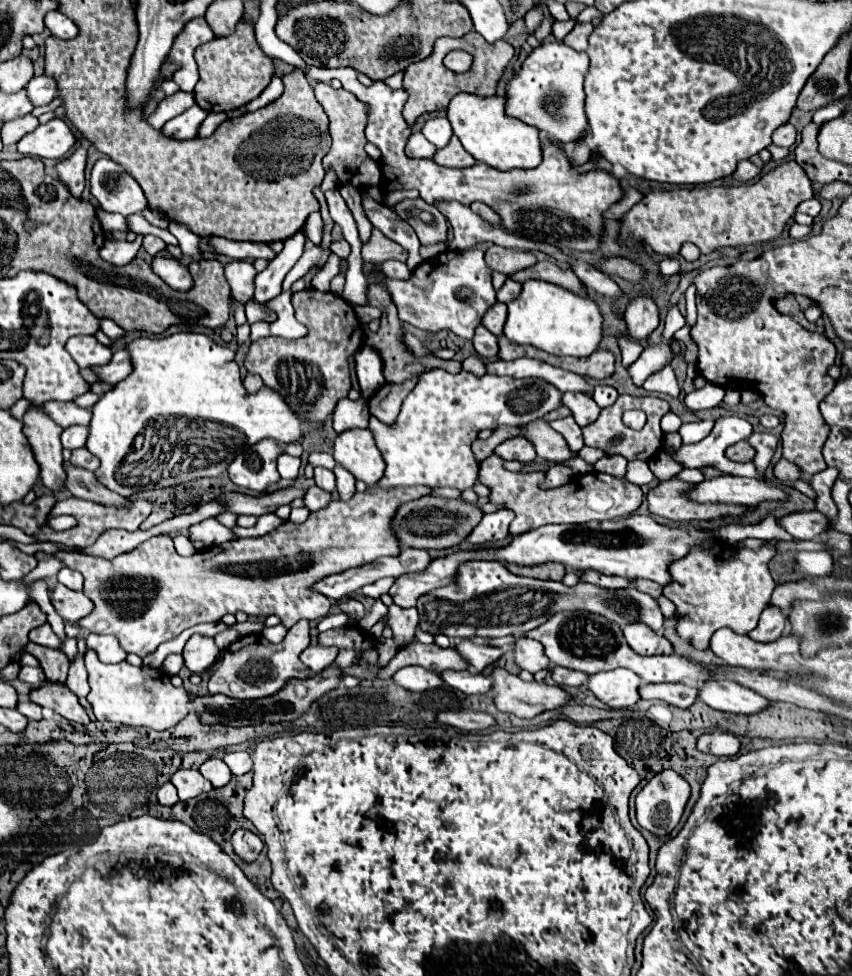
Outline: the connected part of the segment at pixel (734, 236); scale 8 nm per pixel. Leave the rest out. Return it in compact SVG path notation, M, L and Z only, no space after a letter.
M788 160L766 172L754 184L742 186L696 186L696 188L680 188L680 190L666 190L666 192L650 192L644 196L642 202L632 206L632 210L624 216L622 222L622 238L626 242L644 242L654 252L662 256L678 256L678 250L684 242L691 242L698 246L701 254L709 254L720 247L752 246L764 244L778 238L792 218L796 206L802 200L810 200L816 196L812 180L800 170L796 160Z

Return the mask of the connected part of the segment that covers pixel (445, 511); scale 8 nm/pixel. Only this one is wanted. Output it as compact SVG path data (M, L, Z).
M424 496L402 504L392 518L392 532L404 548L422 548L422 550L442 550L460 544L472 528L482 520L482 512L478 506L468 504L464 500L448 500Z

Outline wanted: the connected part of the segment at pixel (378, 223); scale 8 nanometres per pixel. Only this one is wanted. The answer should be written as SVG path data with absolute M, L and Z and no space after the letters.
M364 206L364 210L374 228L378 228L382 234L392 238L394 242L398 242L408 252L406 264L410 270L416 270L416 266L420 266L420 262L424 262L424 258L420 256L422 244L420 244L416 232L412 230L412 226L408 222L404 222L402 218L398 218L398 214L386 206Z

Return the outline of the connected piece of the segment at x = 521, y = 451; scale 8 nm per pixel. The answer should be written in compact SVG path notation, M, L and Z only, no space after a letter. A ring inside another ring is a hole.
M522 436L504 440L500 446L496 446L494 452L496 452L500 458L504 458L504 460L532 462L532 460L536 458L536 450L534 450L532 442L528 442L528 438L522 438Z

